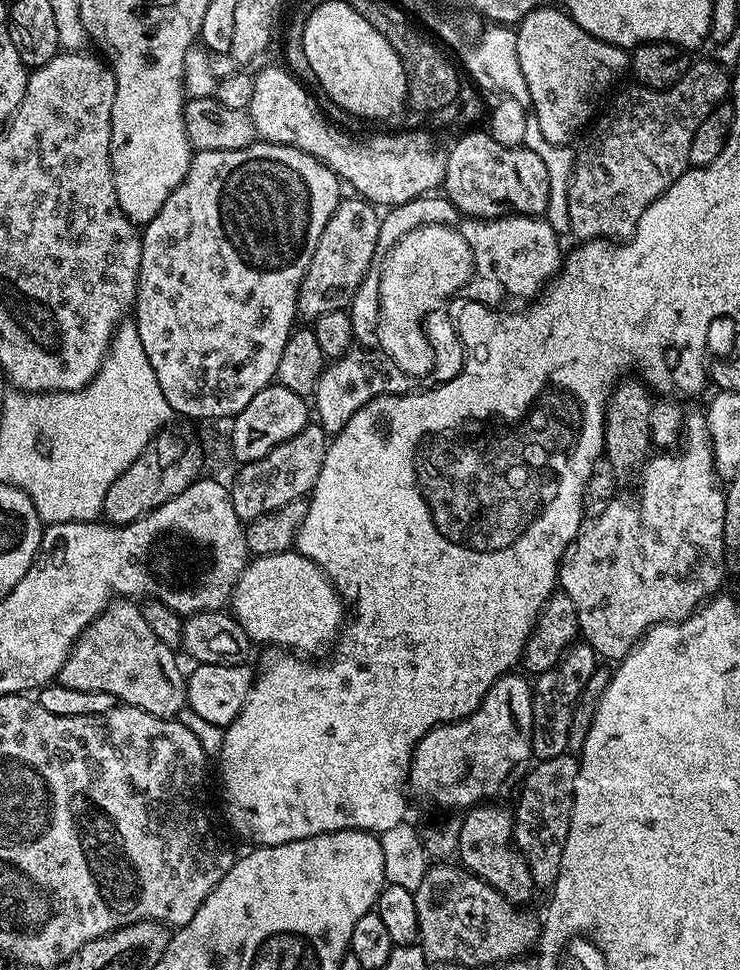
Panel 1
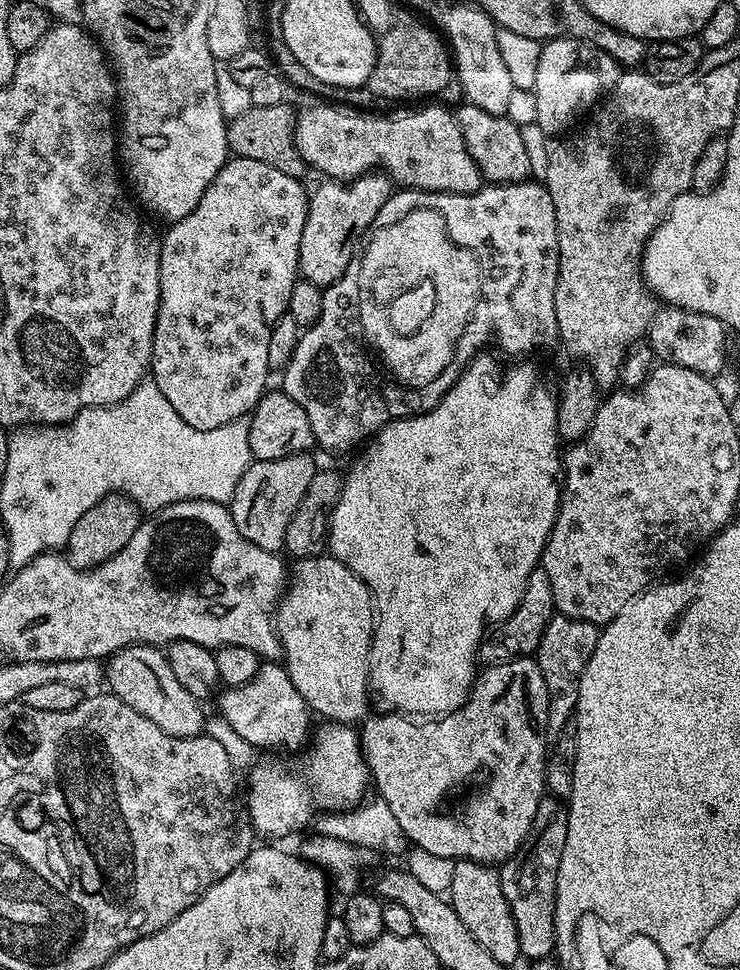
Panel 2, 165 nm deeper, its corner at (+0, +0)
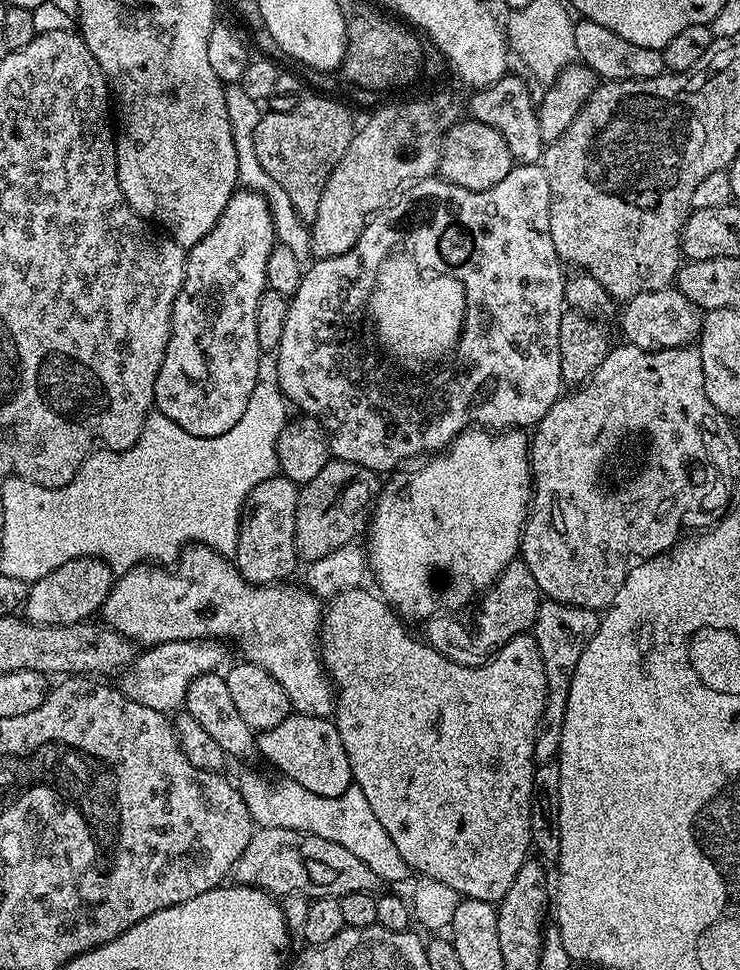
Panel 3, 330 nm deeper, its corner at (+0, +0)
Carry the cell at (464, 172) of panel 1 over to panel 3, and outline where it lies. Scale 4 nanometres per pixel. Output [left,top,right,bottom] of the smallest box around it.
[468,75,546,164]

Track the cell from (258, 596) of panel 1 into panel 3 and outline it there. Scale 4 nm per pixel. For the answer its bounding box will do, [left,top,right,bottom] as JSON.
[320,586,548,904]

